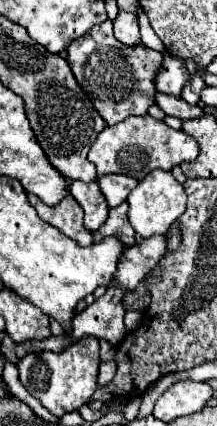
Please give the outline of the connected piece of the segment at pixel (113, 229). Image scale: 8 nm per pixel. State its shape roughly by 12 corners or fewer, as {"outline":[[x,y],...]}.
{"outline":[[128,203],[110,209],[96,241],[114,235],[124,245],[136,243],[126,213]]}

